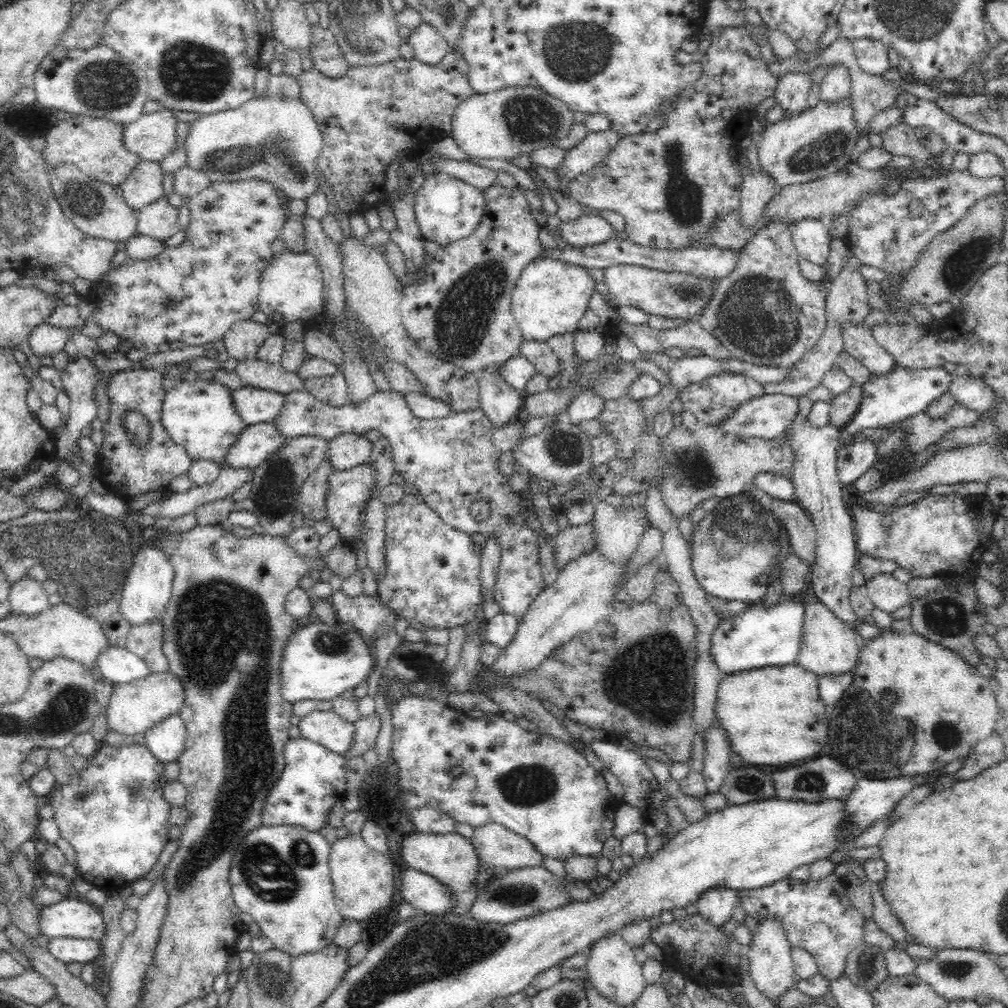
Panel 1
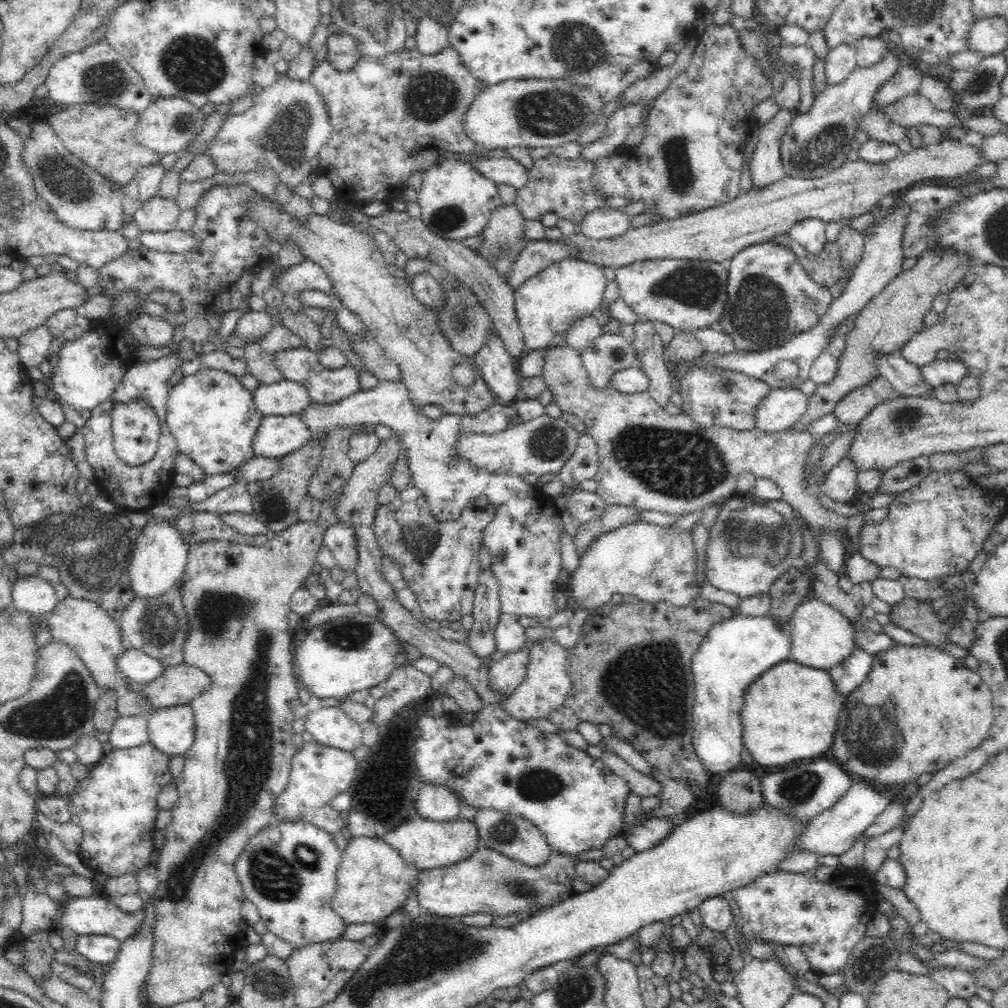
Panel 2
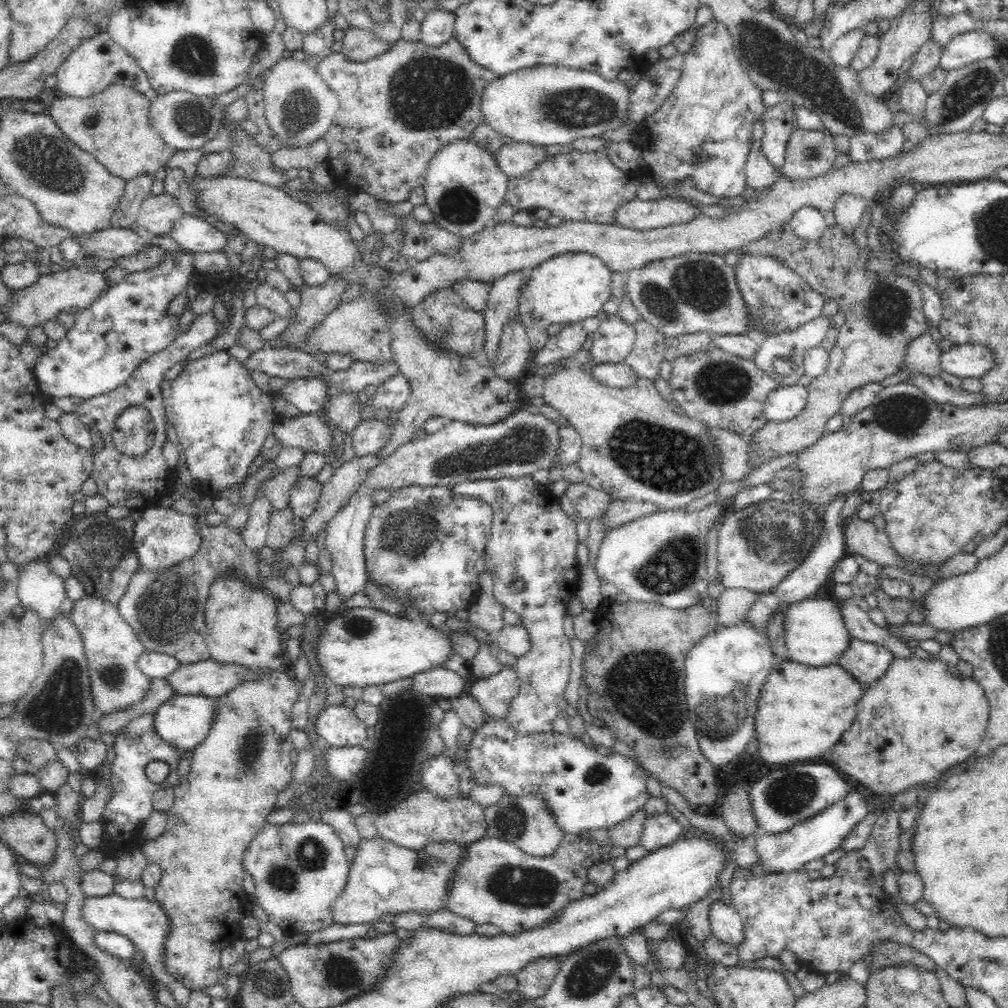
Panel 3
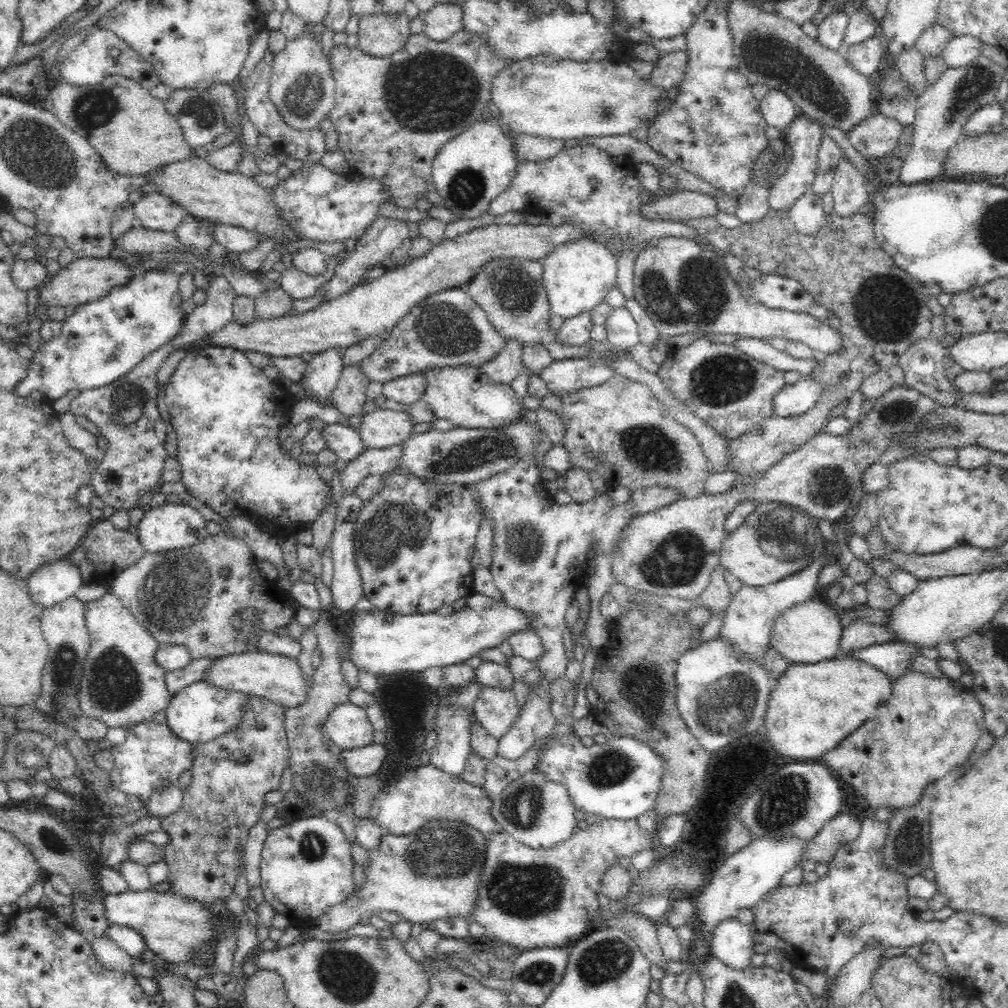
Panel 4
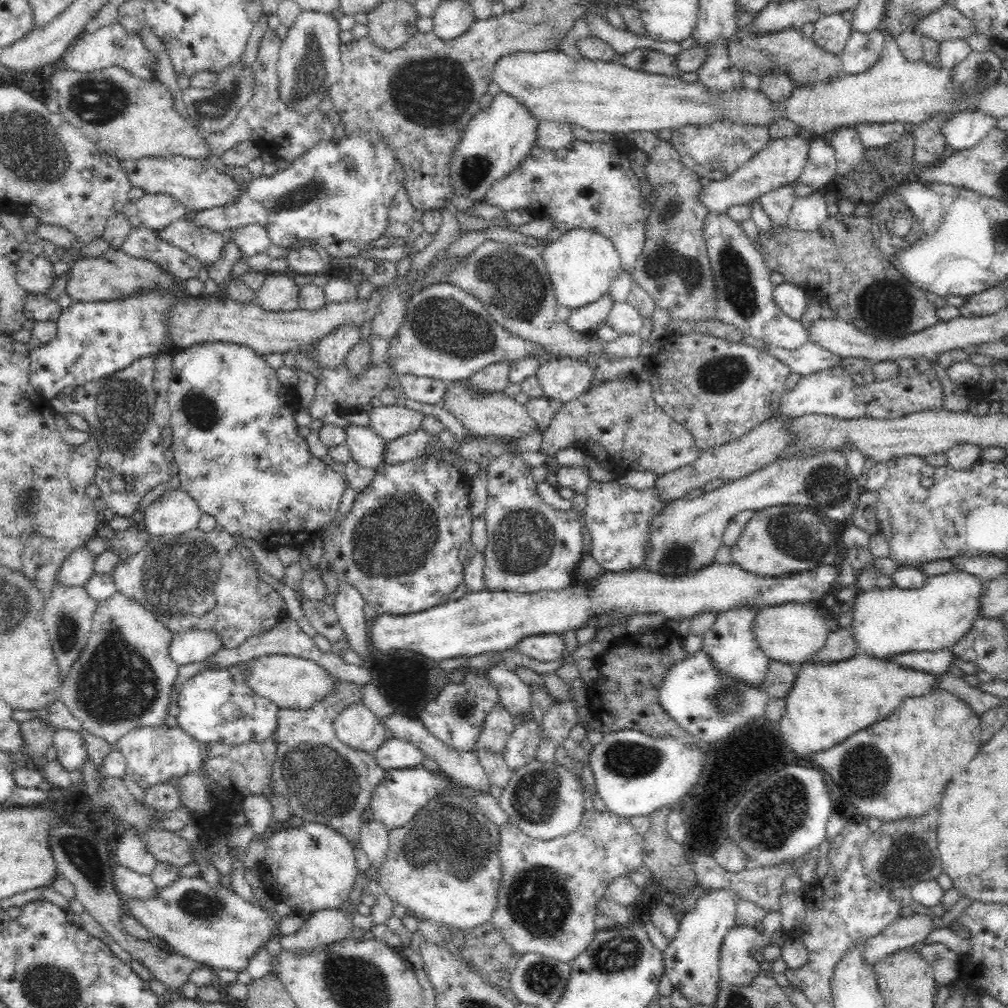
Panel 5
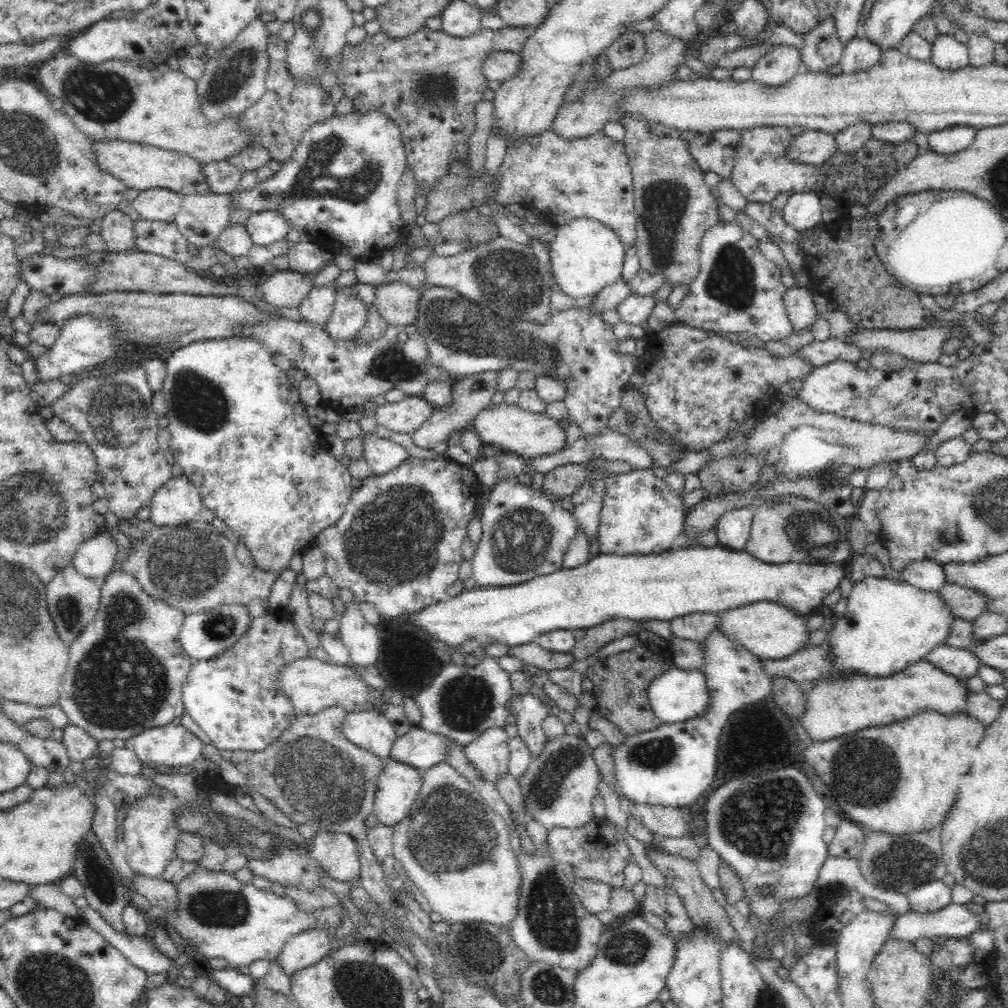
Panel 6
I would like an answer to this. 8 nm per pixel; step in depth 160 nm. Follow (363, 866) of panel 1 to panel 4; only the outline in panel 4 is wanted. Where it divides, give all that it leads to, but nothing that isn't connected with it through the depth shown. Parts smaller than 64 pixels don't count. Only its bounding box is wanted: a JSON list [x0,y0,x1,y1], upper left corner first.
[315,820,487,932]

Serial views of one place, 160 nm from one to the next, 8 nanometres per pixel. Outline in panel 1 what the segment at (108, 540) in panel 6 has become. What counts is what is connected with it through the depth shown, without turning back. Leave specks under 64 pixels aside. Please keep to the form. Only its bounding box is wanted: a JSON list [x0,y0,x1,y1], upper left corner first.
[8,576,50,616]

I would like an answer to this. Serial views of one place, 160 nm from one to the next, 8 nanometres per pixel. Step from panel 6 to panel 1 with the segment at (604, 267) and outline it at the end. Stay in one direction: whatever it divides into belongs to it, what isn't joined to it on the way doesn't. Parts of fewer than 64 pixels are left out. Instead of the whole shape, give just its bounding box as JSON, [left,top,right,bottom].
[511,257,595,341]

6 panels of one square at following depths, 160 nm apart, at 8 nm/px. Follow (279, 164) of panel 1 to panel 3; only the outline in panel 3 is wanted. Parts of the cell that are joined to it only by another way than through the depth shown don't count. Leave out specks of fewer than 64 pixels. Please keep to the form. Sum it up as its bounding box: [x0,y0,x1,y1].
[263,57,338,148]

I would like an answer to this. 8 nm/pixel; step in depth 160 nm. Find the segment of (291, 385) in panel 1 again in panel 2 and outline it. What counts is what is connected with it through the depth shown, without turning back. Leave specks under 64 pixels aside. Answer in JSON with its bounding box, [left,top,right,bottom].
[243,343,284,384]

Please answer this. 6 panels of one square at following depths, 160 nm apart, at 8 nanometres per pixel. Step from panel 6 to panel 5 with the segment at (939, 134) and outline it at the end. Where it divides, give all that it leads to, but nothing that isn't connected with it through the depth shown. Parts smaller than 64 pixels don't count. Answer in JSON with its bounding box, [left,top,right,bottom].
[942,110,996,152]

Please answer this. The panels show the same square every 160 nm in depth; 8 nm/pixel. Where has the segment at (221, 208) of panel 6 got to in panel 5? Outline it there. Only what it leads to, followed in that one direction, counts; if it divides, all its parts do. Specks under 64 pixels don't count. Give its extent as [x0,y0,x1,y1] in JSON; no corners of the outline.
[156,216,224,268]

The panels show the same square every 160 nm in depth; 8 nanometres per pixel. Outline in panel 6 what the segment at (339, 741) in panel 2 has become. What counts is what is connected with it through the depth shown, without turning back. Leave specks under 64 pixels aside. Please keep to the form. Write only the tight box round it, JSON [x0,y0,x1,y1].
[341,708,397,760]

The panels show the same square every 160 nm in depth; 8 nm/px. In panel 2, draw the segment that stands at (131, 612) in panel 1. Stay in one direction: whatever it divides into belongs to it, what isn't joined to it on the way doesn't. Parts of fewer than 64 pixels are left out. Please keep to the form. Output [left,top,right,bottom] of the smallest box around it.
[129,517,189,599]

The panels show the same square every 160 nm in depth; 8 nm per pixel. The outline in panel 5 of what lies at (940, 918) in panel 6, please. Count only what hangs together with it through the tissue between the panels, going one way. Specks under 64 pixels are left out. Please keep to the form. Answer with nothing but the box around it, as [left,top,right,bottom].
[860,914,933,966]

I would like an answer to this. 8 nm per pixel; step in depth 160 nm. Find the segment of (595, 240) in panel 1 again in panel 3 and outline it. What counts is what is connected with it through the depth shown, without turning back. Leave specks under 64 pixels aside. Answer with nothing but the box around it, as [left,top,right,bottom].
[614,199,700,230]

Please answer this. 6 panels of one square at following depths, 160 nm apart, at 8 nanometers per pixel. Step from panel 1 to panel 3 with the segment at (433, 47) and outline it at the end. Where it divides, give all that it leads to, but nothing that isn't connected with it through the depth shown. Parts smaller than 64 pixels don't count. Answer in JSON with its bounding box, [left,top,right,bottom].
[420,9,455,47]

